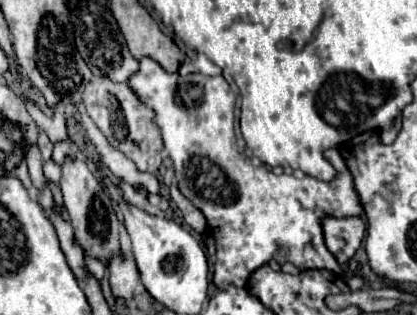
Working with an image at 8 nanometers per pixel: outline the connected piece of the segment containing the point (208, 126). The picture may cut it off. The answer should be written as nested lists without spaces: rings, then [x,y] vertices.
[[[149,57],[139,59],[139,69],[127,79],[131,91],[155,113],[155,125],[173,161],[179,191],[207,219],[217,247],[213,283],[219,289],[227,289],[229,285],[245,287],[249,275],[269,259],[275,259],[279,265],[293,263],[301,271],[327,269],[341,275],[343,269],[325,247],[321,221],[327,215],[349,217],[361,215],[363,211],[341,153],[337,149],[327,149],[329,163],[337,171],[335,179],[329,183],[307,175],[303,179],[293,174],[276,175],[266,165],[253,167],[251,159],[239,149],[233,133],[237,95],[221,75],[205,77],[203,89],[199,81],[201,75],[195,75],[193,91],[187,97],[195,101],[185,103],[185,99],[177,97],[181,85],[179,73],[163,71],[163,67]]]

